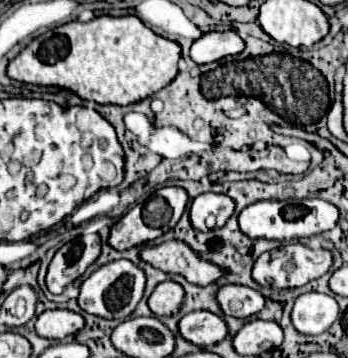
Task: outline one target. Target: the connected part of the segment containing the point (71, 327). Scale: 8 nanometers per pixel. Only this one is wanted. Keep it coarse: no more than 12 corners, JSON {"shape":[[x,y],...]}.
{"shape":[[44,310],[36,318],[36,334],[62,340],[84,326],[70,310]]}

